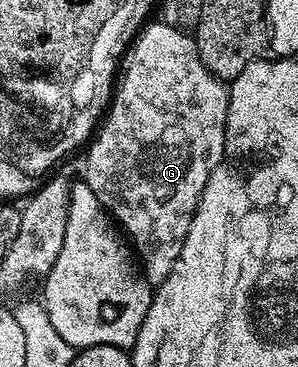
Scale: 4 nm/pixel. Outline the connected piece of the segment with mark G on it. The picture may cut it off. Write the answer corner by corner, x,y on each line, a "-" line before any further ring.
162,20
153,22
144,25
121,59
121,73
110,107
98,127
97,137
90,143
85,181
125,231
148,282
158,284
169,276
185,244
185,236
189,236
189,224
203,189
223,160
229,86
203,63
198,44
186,29

